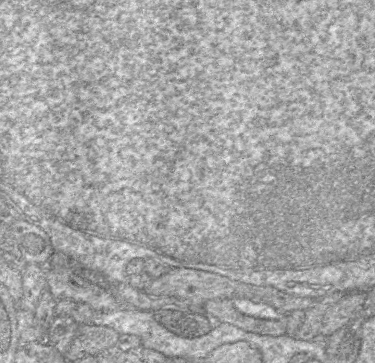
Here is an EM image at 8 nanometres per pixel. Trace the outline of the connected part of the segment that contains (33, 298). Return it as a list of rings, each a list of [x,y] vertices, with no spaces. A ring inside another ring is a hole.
[[[27,263],[21,274],[23,296],[18,307],[34,313],[41,295],[47,290],[46,265]]]

